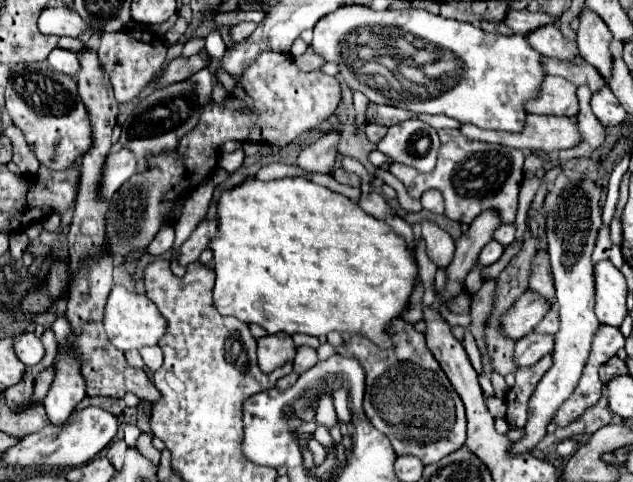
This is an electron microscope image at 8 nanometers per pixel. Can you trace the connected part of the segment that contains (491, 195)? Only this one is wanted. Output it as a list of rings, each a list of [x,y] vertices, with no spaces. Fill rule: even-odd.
[[[440,130],[440,154],[438,164],[430,174],[422,174],[406,164],[392,164],[390,172],[406,186],[412,198],[420,198],[430,188],[442,192],[446,202],[446,216],[460,224],[470,224],[480,212],[500,212],[500,224],[512,224],[518,210],[518,192],[522,182],[524,152],[516,148],[486,144],[468,140],[460,130]]]

